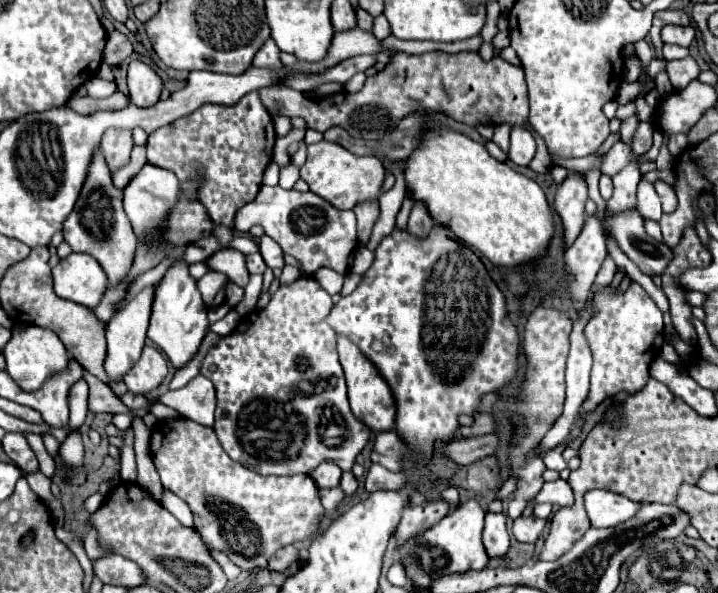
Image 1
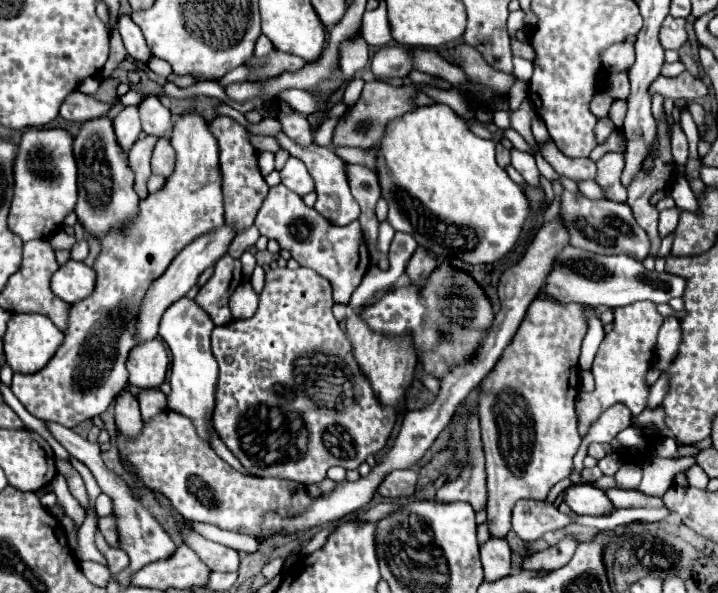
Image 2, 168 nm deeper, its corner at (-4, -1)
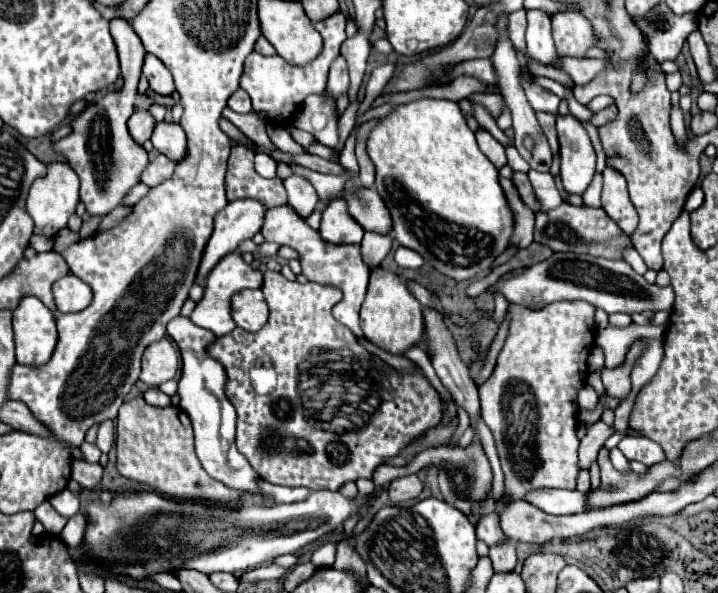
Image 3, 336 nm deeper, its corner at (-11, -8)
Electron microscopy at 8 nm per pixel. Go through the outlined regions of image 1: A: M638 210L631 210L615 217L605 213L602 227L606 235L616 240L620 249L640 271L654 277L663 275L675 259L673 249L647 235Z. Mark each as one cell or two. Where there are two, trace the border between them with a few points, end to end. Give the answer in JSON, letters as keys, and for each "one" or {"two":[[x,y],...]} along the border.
{"A":"one"}

